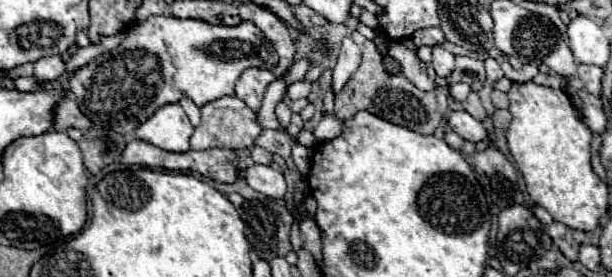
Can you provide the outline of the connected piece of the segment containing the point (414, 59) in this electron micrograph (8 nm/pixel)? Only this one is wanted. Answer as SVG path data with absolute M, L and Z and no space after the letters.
M395 45L393 51L391 51L391 55L393 55L393 59L399 61L403 77L409 79L415 87L419 87L419 89L423 89L423 91L435 89L433 79L429 79L427 71L425 71L425 65L423 65L423 61L417 57L415 51L411 51L411 49L403 47L403 45Z

